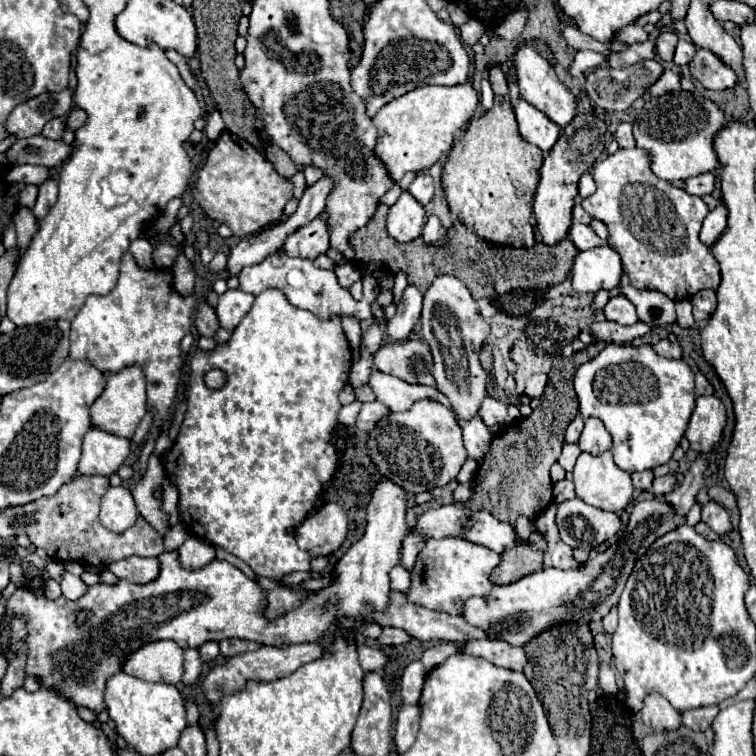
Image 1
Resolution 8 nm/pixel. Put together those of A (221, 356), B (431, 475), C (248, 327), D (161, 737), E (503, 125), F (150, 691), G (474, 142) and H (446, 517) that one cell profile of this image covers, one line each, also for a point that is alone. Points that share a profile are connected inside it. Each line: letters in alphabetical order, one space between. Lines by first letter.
A C
B
D F
E G
H

